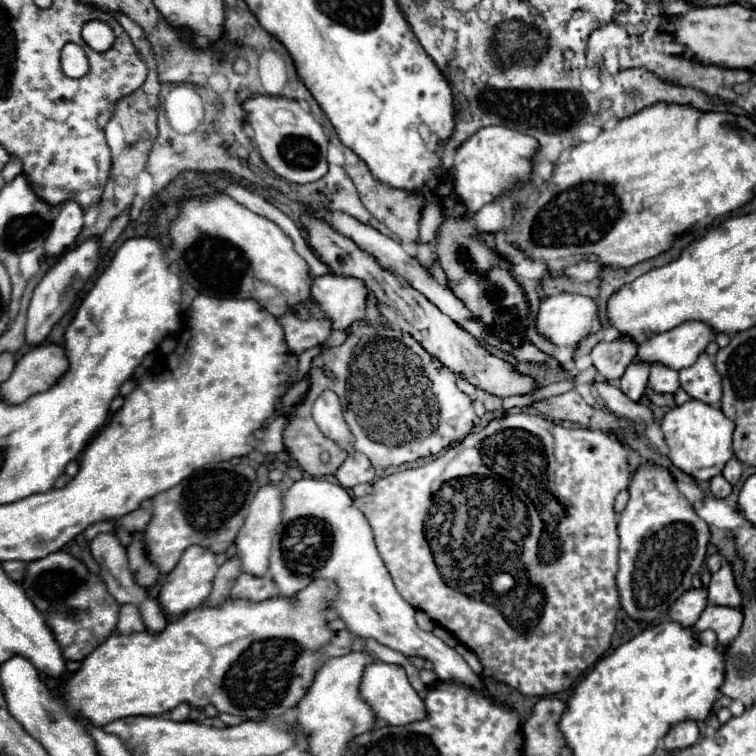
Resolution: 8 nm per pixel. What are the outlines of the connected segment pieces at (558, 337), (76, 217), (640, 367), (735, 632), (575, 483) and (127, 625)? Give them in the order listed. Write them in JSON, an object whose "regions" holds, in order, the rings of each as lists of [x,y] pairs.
{"regions":[[[[561,292],[555,296],[549,296],[541,302],[541,308],[537,312],[537,330],[551,342],[559,346],[569,346],[569,344],[579,344],[593,332],[593,324],[599,318],[597,304],[589,296],[581,294],[571,294],[571,292]]],[[[75,200],[63,202],[61,212],[55,218],[51,234],[45,242],[47,256],[59,256],[75,242],[75,238],[79,236],[79,232],[83,228],[83,214],[85,214],[85,210]]],[[[633,360],[633,364],[625,368],[625,376],[621,376],[621,390],[631,400],[639,400],[643,396],[643,390],[647,388],[647,378],[649,378],[649,364],[637,364],[637,360]]],[[[707,604],[701,618],[695,622],[693,630],[701,632],[701,630],[711,628],[717,634],[719,646],[727,648],[727,644],[739,636],[741,624],[743,624],[743,610],[741,608],[725,608],[719,604]]],[[[505,414],[501,418],[495,418],[491,420],[481,432],[477,434],[469,434],[465,436],[461,442],[457,442],[453,448],[449,448],[443,456],[435,458],[433,462],[421,466],[421,468],[409,468],[409,470],[403,470],[403,472],[397,472],[397,474],[391,474],[391,476],[385,476],[385,478],[379,478],[375,484],[373,484],[373,492],[365,498],[355,498],[355,506],[363,512],[363,516],[367,518],[369,526],[373,528],[373,536],[375,536],[375,546],[395,582],[395,588],[397,592],[417,610],[423,610],[435,624],[439,624],[441,628],[449,630],[457,642],[461,642],[463,646],[467,646],[471,652],[477,654],[481,666],[483,666],[483,676],[489,676],[493,680],[499,680],[515,690],[519,690],[521,694],[525,696],[549,696],[549,694],[557,694],[557,692],[563,692],[567,688],[571,688],[589,668],[593,668],[597,664],[597,660],[609,650],[611,646],[611,638],[613,638],[613,632],[615,632],[615,620],[617,620],[617,610],[619,610],[619,600],[617,600],[617,584],[613,584],[613,576],[617,574],[617,552],[619,552],[619,536],[617,536],[617,514],[615,514],[615,496],[625,490],[629,486],[629,478],[631,478],[631,472],[629,472],[629,460],[627,460],[627,446],[613,438],[609,432],[601,432],[601,430],[587,430],[587,428],[575,428],[575,430],[567,430],[563,426],[557,426],[541,416],[535,416],[535,414]]],[[[123,604],[121,612],[119,612],[117,632],[131,634],[131,632],[141,632],[141,630],[145,630],[145,624],[143,624],[143,618],[139,614],[139,608],[133,604]]]]}

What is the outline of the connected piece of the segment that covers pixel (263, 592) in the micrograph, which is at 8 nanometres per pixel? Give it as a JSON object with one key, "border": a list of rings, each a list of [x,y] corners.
{"border":[[[243,572],[235,586],[231,588],[231,598],[247,598],[247,600],[267,600],[277,594],[277,584],[269,576],[249,576]]]}

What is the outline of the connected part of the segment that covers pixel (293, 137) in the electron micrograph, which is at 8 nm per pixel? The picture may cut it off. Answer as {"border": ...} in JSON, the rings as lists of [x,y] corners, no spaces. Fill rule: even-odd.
{"border":[[[255,96],[243,104],[253,128],[253,144],[265,164],[281,178],[295,184],[317,182],[327,174],[327,136],[323,126],[291,98]]]}

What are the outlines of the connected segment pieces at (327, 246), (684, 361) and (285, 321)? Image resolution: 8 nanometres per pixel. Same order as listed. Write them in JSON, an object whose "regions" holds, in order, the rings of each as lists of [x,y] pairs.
{"regions":[[[[307,214],[301,216],[301,222],[309,230],[309,244],[319,252],[321,260],[331,268],[331,272],[365,280],[367,288],[377,296],[381,314],[385,314],[385,318],[399,330],[409,332],[417,342],[421,342],[421,346],[431,356],[437,356],[447,368],[451,368],[453,372],[461,372],[477,388],[501,398],[507,398],[511,394],[529,394],[533,390],[531,378],[521,376],[507,362],[487,354],[481,346],[477,346],[477,340],[469,332],[461,330],[449,316],[445,316],[437,306],[433,306],[423,294],[419,294],[407,282],[401,282],[393,272],[381,268],[369,254],[361,252],[349,238],[335,232],[323,220],[311,218]]],[[[685,322],[669,332],[657,334],[651,342],[639,346],[639,360],[649,364],[659,362],[673,370],[687,368],[695,364],[697,356],[705,352],[709,342],[713,342],[717,332],[703,322]]],[[[295,314],[281,316],[279,324],[285,330],[285,340],[293,354],[301,354],[307,348],[325,344],[325,340],[333,332],[333,324],[329,324],[329,320],[317,320],[317,318],[299,320]]]]}

